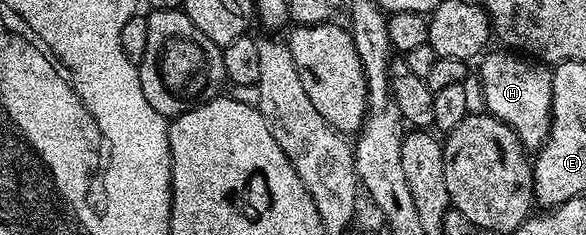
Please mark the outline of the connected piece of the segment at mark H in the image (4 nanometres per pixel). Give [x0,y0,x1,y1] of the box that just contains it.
[477,51,552,149]

